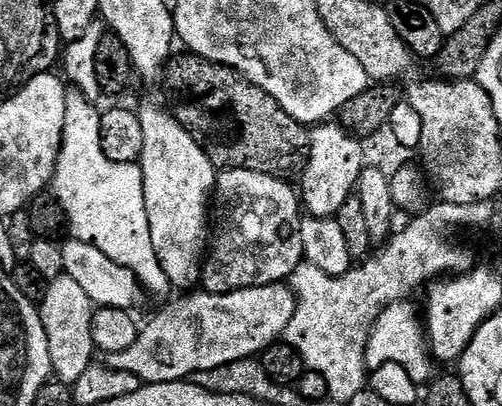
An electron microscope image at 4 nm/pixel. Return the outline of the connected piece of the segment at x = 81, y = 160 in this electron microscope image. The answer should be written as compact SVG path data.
M68 95L60 156L50 184L64 210L71 238L102 249L110 261L130 268L147 290L148 287L152 291L169 290L168 278L158 265L150 241L150 221L144 217L144 185L139 162L115 163L102 153L97 112L88 111L84 115L84 106L83 95Z

